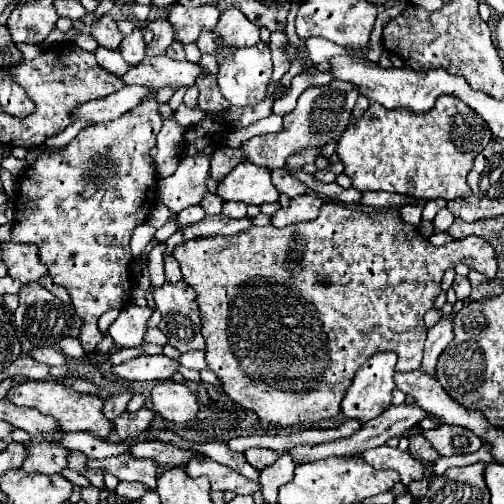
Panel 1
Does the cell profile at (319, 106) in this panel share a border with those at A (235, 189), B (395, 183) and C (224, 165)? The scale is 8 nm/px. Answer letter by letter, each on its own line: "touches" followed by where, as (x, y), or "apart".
A: touches (258, 165)
B: touches (344, 131)
C: touches (243, 152)

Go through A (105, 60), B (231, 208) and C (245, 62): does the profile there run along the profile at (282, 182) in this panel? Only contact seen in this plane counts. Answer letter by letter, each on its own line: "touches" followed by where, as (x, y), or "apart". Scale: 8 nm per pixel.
A: apart
B: apart
C: apart

